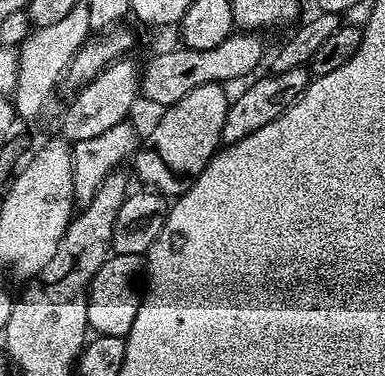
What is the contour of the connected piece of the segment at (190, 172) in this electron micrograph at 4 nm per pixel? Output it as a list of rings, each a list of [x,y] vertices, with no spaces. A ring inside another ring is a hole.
[[[205,83],[201,87],[193,87],[189,95],[177,99],[177,103],[166,106],[161,115],[161,123],[157,123],[153,135],[142,138],[137,152],[134,154],[135,173],[143,180],[144,186],[150,187],[156,193],[162,193],[168,199],[178,198],[180,193],[186,193],[196,177],[202,177],[209,168],[213,158],[220,152],[225,127],[225,115],[229,104],[229,93],[222,84]]]

